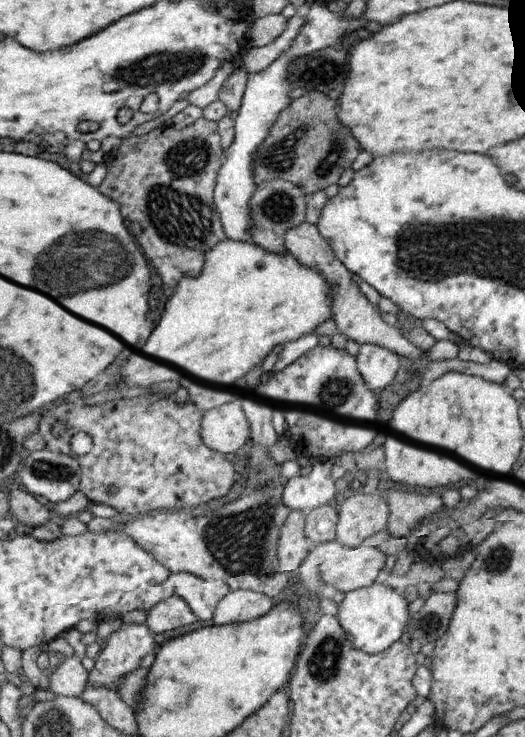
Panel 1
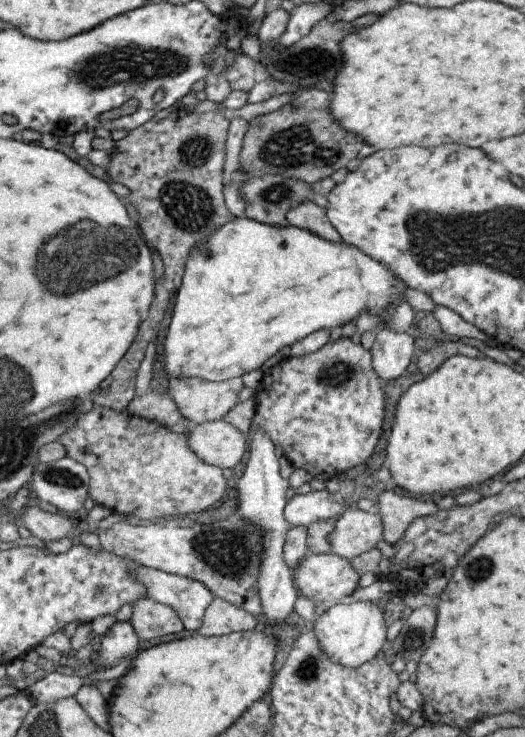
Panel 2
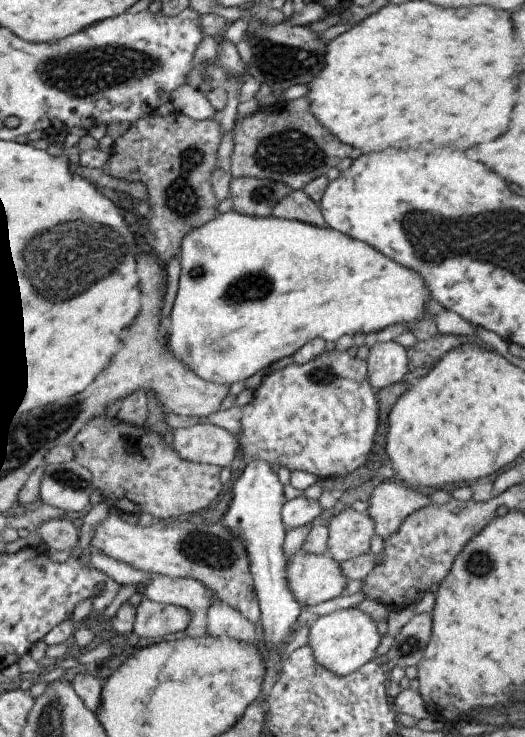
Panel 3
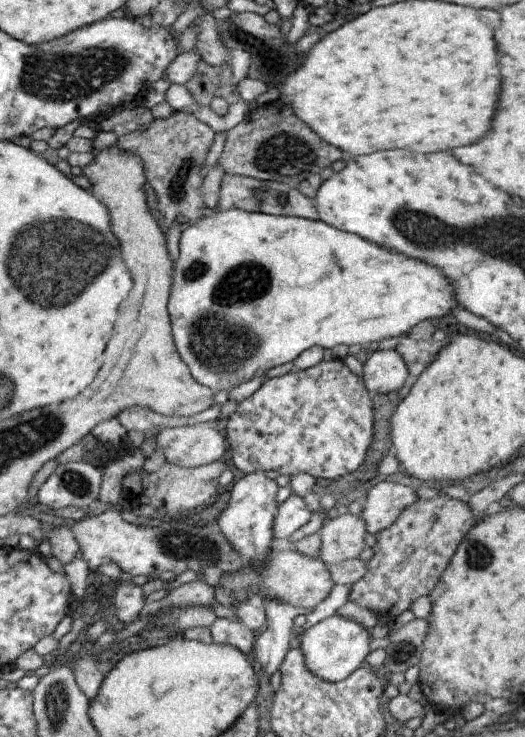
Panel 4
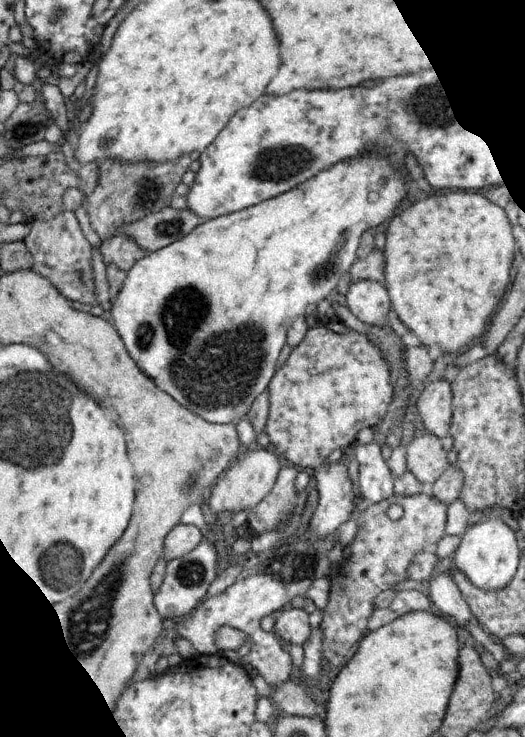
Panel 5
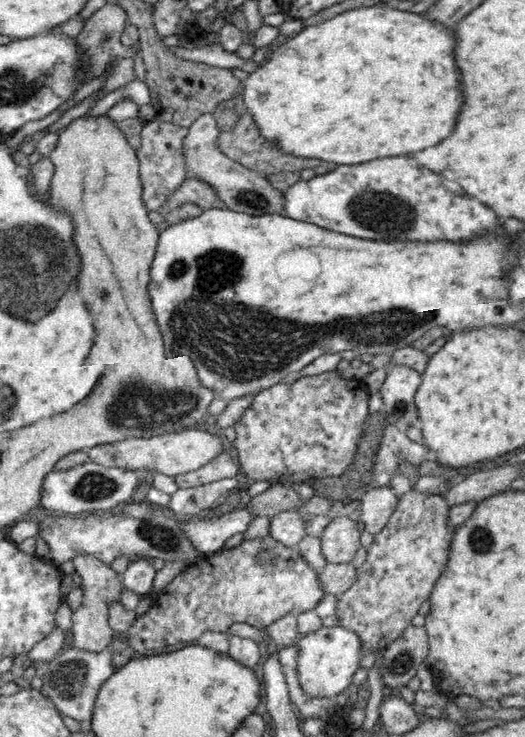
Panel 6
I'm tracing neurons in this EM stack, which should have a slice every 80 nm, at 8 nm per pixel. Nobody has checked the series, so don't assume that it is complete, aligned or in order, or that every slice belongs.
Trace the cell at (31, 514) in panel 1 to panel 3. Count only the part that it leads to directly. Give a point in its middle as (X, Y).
(58, 534)

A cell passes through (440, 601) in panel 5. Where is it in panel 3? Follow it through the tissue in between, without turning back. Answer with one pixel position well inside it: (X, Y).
(253, 516)

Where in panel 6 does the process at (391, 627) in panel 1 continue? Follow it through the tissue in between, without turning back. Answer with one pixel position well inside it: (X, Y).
(327, 658)

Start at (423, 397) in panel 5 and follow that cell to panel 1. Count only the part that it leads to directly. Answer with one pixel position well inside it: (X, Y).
(405, 510)

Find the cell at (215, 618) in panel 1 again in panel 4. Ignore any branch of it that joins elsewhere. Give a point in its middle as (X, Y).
(224, 632)

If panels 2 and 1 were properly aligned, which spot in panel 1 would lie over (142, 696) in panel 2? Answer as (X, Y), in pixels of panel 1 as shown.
(154, 689)

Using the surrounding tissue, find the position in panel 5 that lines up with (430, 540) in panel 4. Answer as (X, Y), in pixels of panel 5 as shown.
(500, 400)

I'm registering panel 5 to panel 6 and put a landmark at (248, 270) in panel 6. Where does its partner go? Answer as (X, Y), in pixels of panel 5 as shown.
(199, 292)

